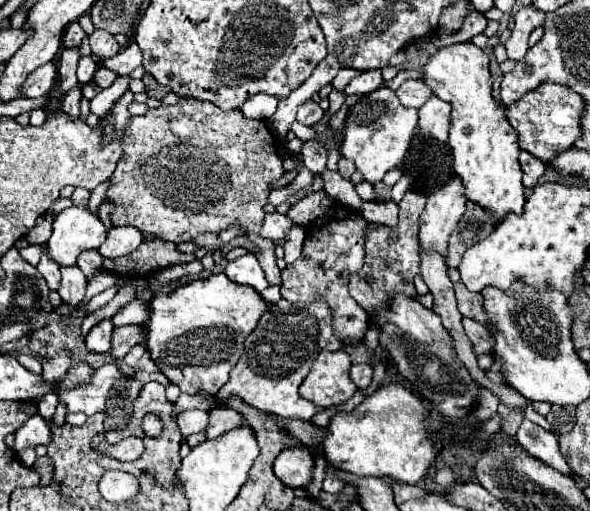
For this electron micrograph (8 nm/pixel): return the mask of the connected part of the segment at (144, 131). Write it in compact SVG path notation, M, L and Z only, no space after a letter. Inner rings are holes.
M180 99L172 107L148 109L142 117L132 117L122 135L122 157L116 165L116 171L110 177L110 187L106 191L106 201L114 205L110 213L110 221L114 227L132 225L142 235L154 235L162 241L192 241L202 233L220 233L230 225L244 227L250 237L258 245L256 257L260 259L260 267L270 285L280 285L280 269L274 257L274 243L270 239L260 239L260 221L264 219L262 207L268 203L270 181L280 179L284 175L282 159L278 155L276 137L268 131L264 121L252 121L244 117L240 111L220 111L216 105L208 101L196 99ZM180 113L192 115L198 123L202 123L202 137L198 139L178 139L168 129L168 121Z

